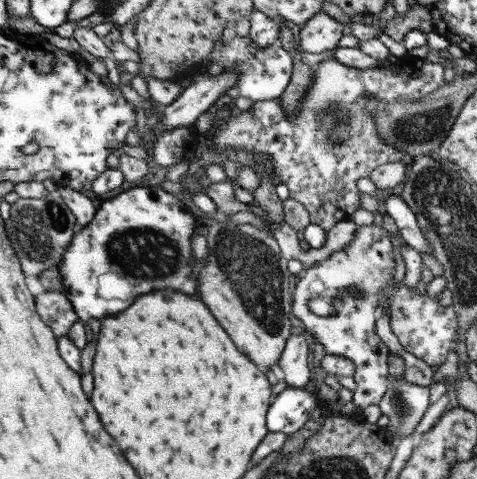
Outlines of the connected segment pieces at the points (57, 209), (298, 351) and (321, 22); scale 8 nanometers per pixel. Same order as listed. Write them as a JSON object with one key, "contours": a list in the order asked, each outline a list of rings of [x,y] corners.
{"contours":[[[[43,194],[41,198],[18,198],[10,204],[9,217],[3,220],[9,246],[16,253],[24,276],[39,276],[43,270],[57,267],[63,252],[77,232],[78,226],[69,207],[57,194]]],[[[301,333],[287,337],[278,360],[287,388],[301,388],[311,381],[307,368],[307,357],[311,354],[309,350],[309,340]]],[[[319,12],[303,23],[299,31],[299,46],[307,54],[319,54],[334,49],[342,32],[342,24]]]]}

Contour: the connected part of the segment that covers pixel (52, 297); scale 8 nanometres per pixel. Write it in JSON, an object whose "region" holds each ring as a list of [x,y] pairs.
{"region":[[[45,291],[34,298],[34,307],[57,338],[66,336],[69,328],[79,321],[64,292]]]}

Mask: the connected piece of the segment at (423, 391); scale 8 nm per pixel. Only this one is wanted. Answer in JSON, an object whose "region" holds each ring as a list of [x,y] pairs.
{"region":[[[388,354],[387,372],[395,376],[397,381],[393,386],[387,384],[385,395],[377,402],[381,414],[388,417],[385,431],[396,443],[408,434],[415,434],[417,423],[425,410],[429,410],[429,390],[427,386],[415,386],[403,379],[404,361],[398,354]]]}

